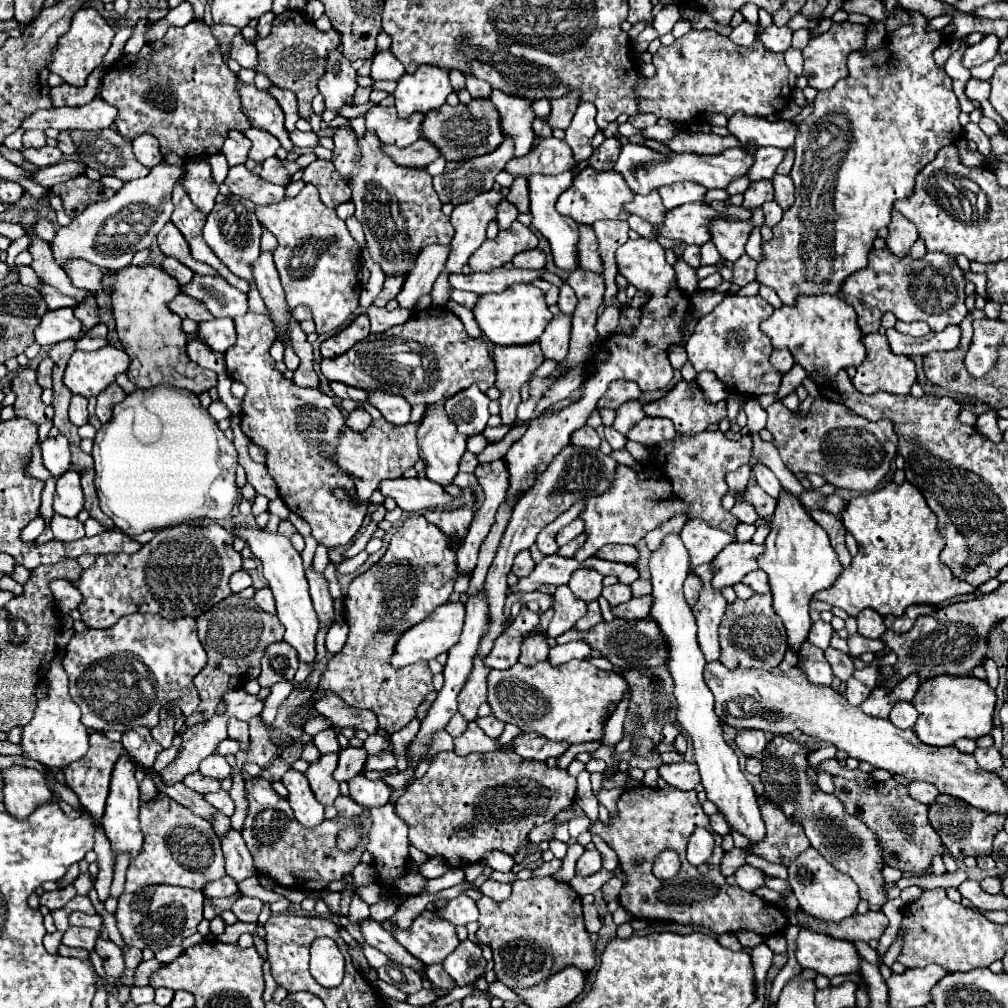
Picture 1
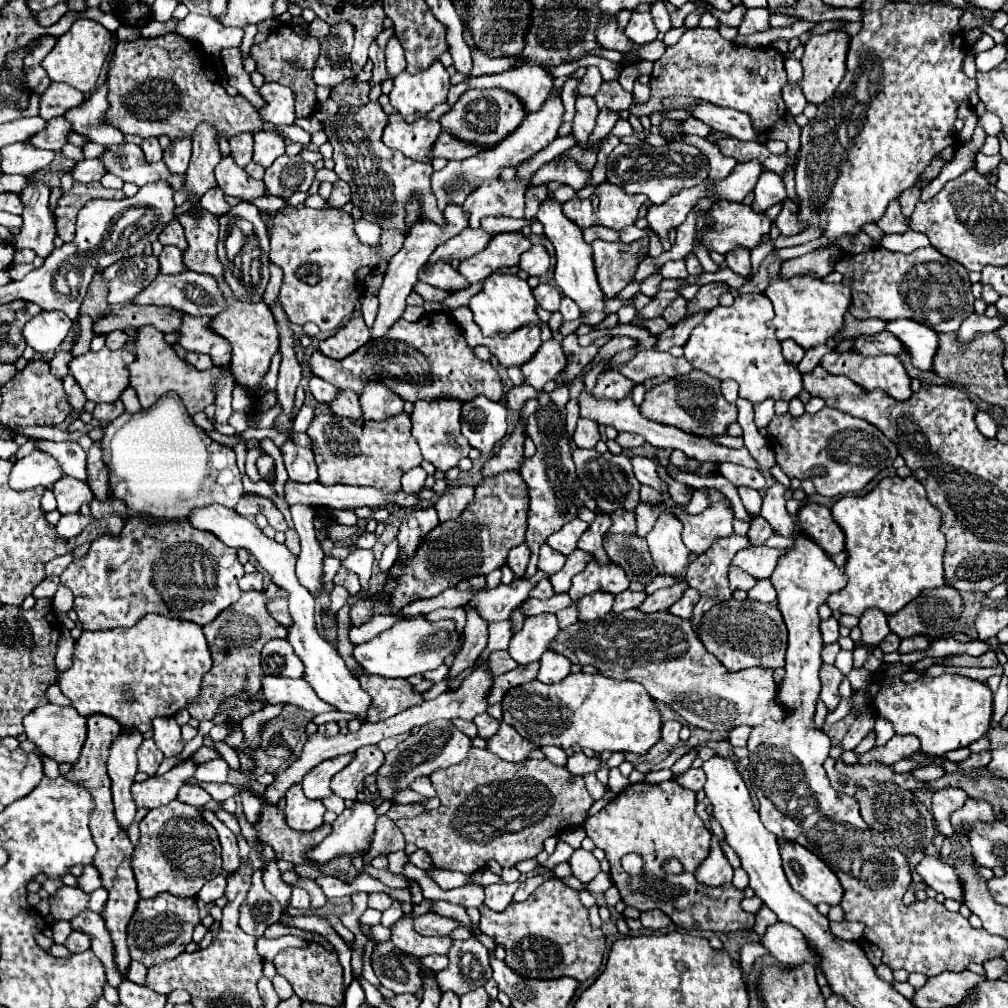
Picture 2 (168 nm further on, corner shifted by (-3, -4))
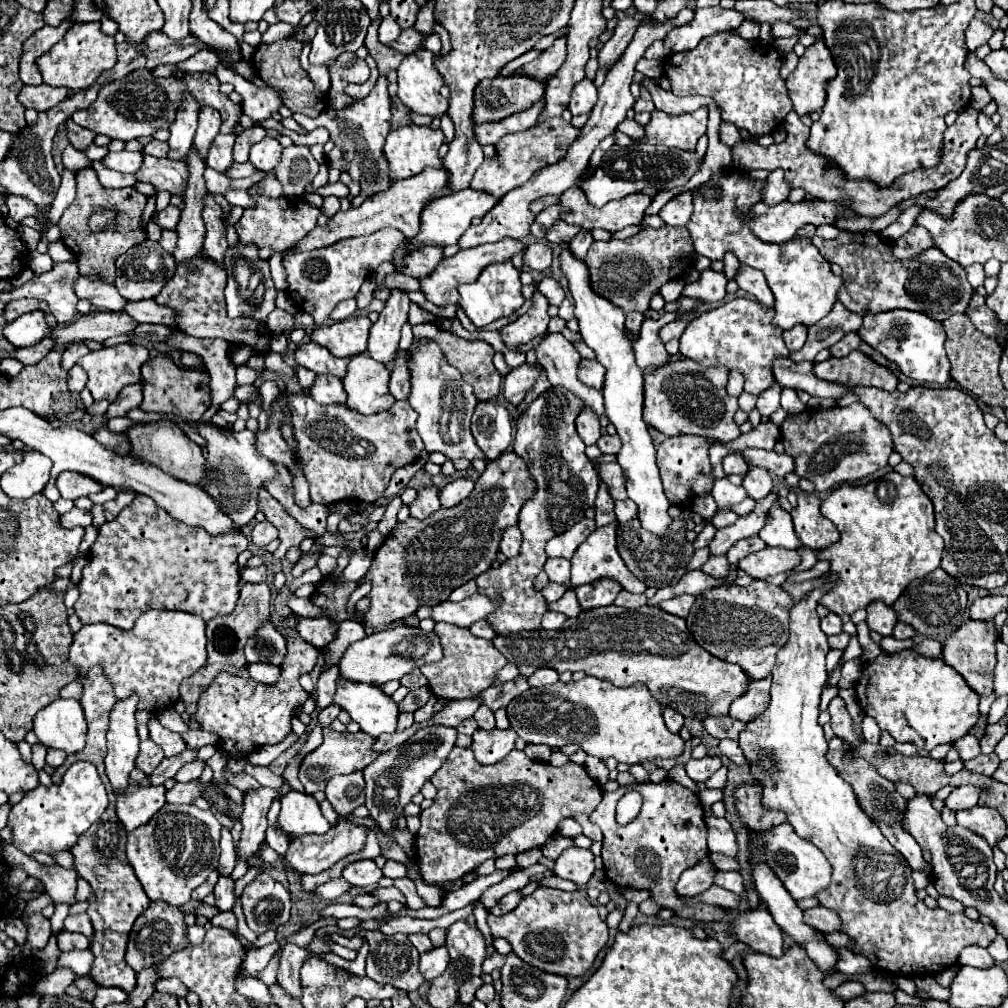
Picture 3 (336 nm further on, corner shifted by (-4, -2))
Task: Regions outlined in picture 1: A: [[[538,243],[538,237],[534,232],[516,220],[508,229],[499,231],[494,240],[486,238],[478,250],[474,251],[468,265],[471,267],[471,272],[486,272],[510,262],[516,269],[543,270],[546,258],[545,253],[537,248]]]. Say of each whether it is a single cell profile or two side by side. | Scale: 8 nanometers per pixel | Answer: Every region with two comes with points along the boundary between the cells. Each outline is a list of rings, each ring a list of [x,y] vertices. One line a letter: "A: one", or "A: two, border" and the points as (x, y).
A: two, border (537, 248), (519, 252), (512, 261)

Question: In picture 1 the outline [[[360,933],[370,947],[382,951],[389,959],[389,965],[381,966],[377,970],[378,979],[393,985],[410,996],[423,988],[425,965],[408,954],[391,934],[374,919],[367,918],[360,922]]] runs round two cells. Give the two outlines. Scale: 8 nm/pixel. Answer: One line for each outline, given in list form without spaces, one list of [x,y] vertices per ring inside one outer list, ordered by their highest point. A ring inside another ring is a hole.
[[[367,918],[360,922],[360,933],[370,947],[376,948],[378,951],[382,951],[389,959],[395,963],[405,965],[405,967],[411,967],[417,971],[417,973],[424,975],[425,965],[413,958],[408,954],[398,942],[391,937],[391,934],[384,929],[381,924],[378,924],[374,919]]]
[[[395,962],[381,966],[377,970],[377,977],[388,985],[397,987],[408,996],[423,988],[422,981],[425,978],[411,967],[405,967],[405,965]]]

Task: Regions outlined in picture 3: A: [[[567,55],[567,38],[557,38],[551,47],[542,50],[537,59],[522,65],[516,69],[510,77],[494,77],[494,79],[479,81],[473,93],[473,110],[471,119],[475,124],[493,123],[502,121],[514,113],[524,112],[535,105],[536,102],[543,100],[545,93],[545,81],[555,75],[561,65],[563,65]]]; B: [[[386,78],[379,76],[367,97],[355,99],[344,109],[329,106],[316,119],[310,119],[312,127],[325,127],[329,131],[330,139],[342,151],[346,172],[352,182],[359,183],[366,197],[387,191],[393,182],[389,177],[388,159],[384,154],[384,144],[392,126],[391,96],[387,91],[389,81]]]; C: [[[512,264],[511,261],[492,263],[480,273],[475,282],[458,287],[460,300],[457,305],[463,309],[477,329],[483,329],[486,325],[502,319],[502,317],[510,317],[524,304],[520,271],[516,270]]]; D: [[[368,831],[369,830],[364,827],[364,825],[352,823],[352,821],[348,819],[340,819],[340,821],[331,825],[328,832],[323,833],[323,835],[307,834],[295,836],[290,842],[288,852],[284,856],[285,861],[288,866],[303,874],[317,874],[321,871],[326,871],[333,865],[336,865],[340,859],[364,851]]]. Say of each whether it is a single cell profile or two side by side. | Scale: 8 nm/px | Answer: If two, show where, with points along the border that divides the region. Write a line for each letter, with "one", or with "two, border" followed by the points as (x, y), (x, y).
A: two, border (512, 76), (519, 74), (535, 77), (544, 82)
B: one
C: one
D: one

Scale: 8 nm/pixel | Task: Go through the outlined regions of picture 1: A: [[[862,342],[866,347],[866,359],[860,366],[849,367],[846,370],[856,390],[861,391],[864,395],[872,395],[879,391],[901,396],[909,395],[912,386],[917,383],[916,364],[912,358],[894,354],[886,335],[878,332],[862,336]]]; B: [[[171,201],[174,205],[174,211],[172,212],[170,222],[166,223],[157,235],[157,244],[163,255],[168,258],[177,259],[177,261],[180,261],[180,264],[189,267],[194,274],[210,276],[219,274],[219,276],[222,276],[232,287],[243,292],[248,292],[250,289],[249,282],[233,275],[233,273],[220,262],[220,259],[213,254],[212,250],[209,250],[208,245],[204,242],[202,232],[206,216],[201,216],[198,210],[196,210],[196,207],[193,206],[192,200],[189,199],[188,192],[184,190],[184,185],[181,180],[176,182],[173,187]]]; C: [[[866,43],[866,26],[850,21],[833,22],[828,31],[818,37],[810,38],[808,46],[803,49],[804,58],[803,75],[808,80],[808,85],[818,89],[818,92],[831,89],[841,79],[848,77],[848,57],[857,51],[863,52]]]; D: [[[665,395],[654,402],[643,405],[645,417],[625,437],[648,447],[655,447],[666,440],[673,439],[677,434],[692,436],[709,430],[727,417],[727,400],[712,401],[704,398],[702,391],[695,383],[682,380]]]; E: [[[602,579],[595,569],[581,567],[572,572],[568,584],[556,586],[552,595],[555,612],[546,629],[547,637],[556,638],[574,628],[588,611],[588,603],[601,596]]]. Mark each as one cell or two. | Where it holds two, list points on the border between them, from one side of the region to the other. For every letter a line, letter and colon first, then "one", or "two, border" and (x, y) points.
A: one
B: two, border (170, 222), (184, 237), (189, 246), (190, 253), (195, 258), (209, 264), (217, 273)
C: one
D: two, border (645, 416), (664, 416), (671, 422), (677, 433)
E: two, border (567, 584), (576, 596), (587, 603)

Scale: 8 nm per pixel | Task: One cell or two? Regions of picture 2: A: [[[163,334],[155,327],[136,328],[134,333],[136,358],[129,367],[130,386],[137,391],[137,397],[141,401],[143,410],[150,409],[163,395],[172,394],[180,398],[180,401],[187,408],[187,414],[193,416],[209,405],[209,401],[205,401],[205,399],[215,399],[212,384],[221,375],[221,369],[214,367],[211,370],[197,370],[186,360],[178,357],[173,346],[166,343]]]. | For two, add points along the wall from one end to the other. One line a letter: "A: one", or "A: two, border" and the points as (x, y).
A: one

